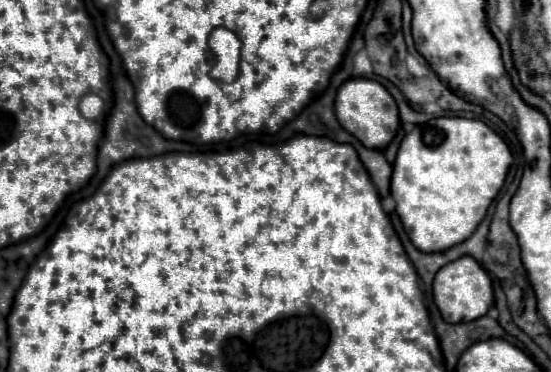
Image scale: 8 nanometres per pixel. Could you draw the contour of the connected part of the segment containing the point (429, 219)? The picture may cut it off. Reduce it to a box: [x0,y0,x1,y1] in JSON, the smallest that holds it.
[391,117,513,253]

